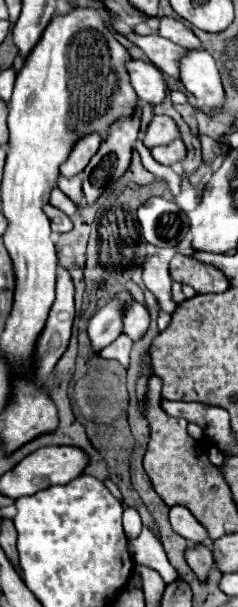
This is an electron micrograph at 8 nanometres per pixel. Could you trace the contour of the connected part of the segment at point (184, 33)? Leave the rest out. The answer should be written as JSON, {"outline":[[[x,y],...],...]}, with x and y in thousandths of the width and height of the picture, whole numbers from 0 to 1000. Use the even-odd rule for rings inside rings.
{"outline":[[[681,30],[664,56],[723,66],[731,72],[748,72],[765,79],[790,79],[790,82],[849,79],[849,69],[824,63],[824,56],[782,40],[765,40],[756,33],[731,33],[731,30]]]}

